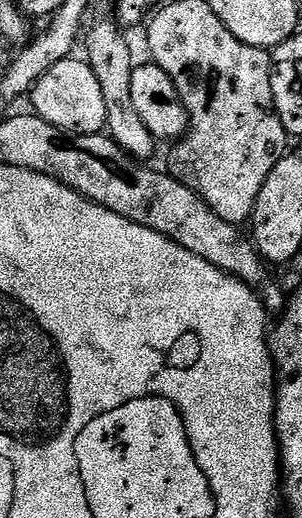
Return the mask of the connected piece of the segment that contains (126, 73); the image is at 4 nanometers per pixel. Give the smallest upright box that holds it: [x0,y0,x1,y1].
[86,20,158,162]

